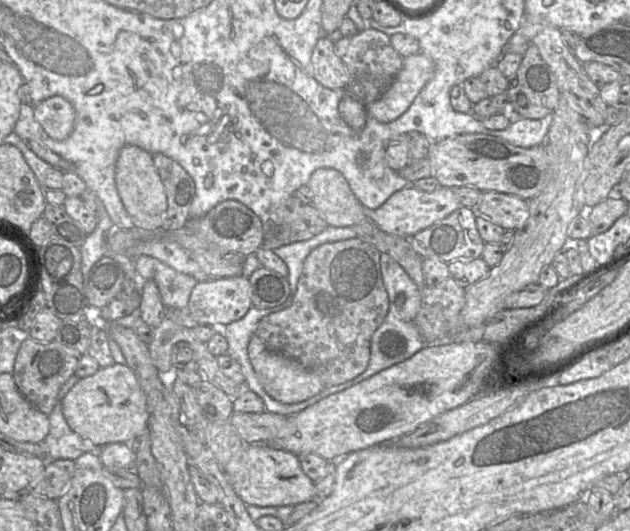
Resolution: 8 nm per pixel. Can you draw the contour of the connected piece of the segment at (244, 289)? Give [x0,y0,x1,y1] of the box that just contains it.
[188,275,252,328]

